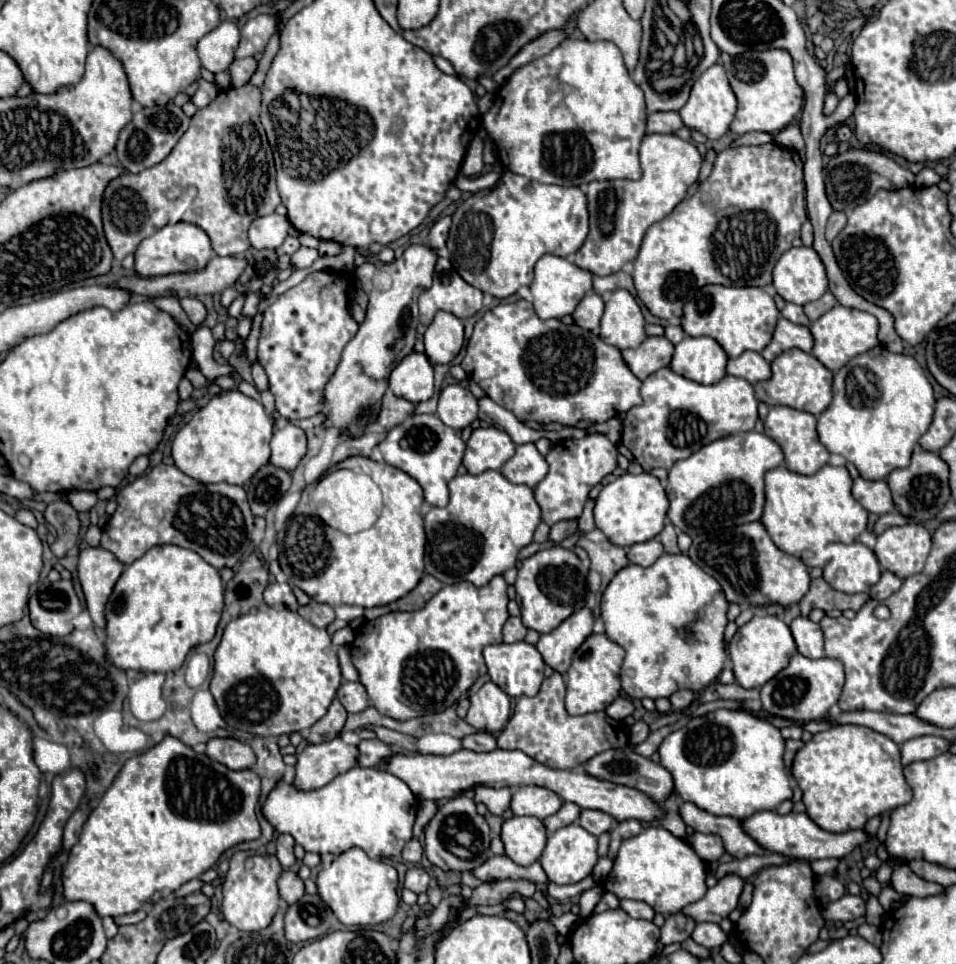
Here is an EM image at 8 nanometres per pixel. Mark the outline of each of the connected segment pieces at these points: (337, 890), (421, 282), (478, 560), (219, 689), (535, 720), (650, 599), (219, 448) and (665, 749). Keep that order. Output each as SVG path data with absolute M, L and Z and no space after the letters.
M351 847L337 855L329 867L323 867L317 875L317 887L321 899L331 907L335 917L343 925L377 925L391 919L397 911L397 871L393 865L377 859L369 859L359 847Z
M411 245L393 263L365 261L355 269L357 285L367 293L369 307L357 335L345 345L339 367L325 385L323 405L327 407L323 427L339 429L343 435L361 437L365 429L377 423L379 403L389 385L389 373L403 357L413 353L419 325L417 297L431 287L431 275L437 255L427 245Z
M501 471L457 475L449 481L449 491L451 499L447 507L431 507L431 511L425 515L425 571L445 585L459 581L469 581L477 587L487 585L495 575L503 575L507 569L515 567L519 551L533 541L535 527L541 523L541 507L537 505L531 487L507 481Z
M265 607L257 613L241 615L227 623L221 643L215 651L211 695L227 725L255 733L259 737L279 737L315 725L329 709L341 683L337 649L325 629L315 627L297 611L287 607Z
M553 673L541 685L541 691L533 697L519 697L515 711L503 731L497 735L499 749L519 749L533 757L535 761L553 767L553 769L575 769L579 763L599 755L607 749L623 749L629 745L627 727L619 721L613 721L605 711L573 717L567 713L565 705L565 681L561 673Z
M663 553L651 567L627 565L621 569L603 593L601 617L605 621L605 635L627 651L619 675L623 691L631 699L659 699L671 697L679 689L691 689L697 693L713 683L727 661L727 647L723 639L727 607L729 603L719 583L687 555Z
M237 389L215 395L201 407L189 423L173 439L173 461L189 477L201 483L231 483L245 485L259 467L269 461L269 441L273 435L273 421L263 405Z
M717 709L703 717L693 717L687 727L667 735L659 747L661 765L671 771L675 793L683 801L691 801L713 815L727 815L735 819L747 819L747 815L753 815L755 811L777 809L783 801L791 799L793 793L783 763L783 751L785 739L775 725L745 711L729 709Z

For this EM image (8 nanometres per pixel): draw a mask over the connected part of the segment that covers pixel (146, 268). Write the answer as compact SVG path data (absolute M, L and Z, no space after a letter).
M179 221L175 225L165 225L161 229L157 229L151 237L141 241L141 245L135 251L135 271L141 277L201 271L213 255L215 253L213 253L213 247L211 247L207 233L193 223Z

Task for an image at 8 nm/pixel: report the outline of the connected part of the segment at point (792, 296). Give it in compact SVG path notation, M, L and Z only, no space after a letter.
M791 247L773 269L777 293L797 305L817 301L827 291L827 273L813 247Z

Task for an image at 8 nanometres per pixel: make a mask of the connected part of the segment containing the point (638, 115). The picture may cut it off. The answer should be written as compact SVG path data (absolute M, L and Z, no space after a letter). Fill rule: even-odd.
M563 39L551 53L547 53L545 57L519 67L505 85L501 85L501 89L495 93L493 99L493 107L489 109L489 113L483 117L483 125L487 129L487 133L493 137L497 149L501 151L501 163L507 171L523 175L527 179L539 181L539 183L553 183L553 185L585 185L591 181L609 181L609 179L641 179L641 167L639 167L639 145L641 139L645 135L645 123L647 123L647 111L645 111L645 99L643 99L643 91L639 91L639 87L635 85L635 81L631 79L621 51L619 47L615 47L615 43L611 41L587 41L587 39Z

